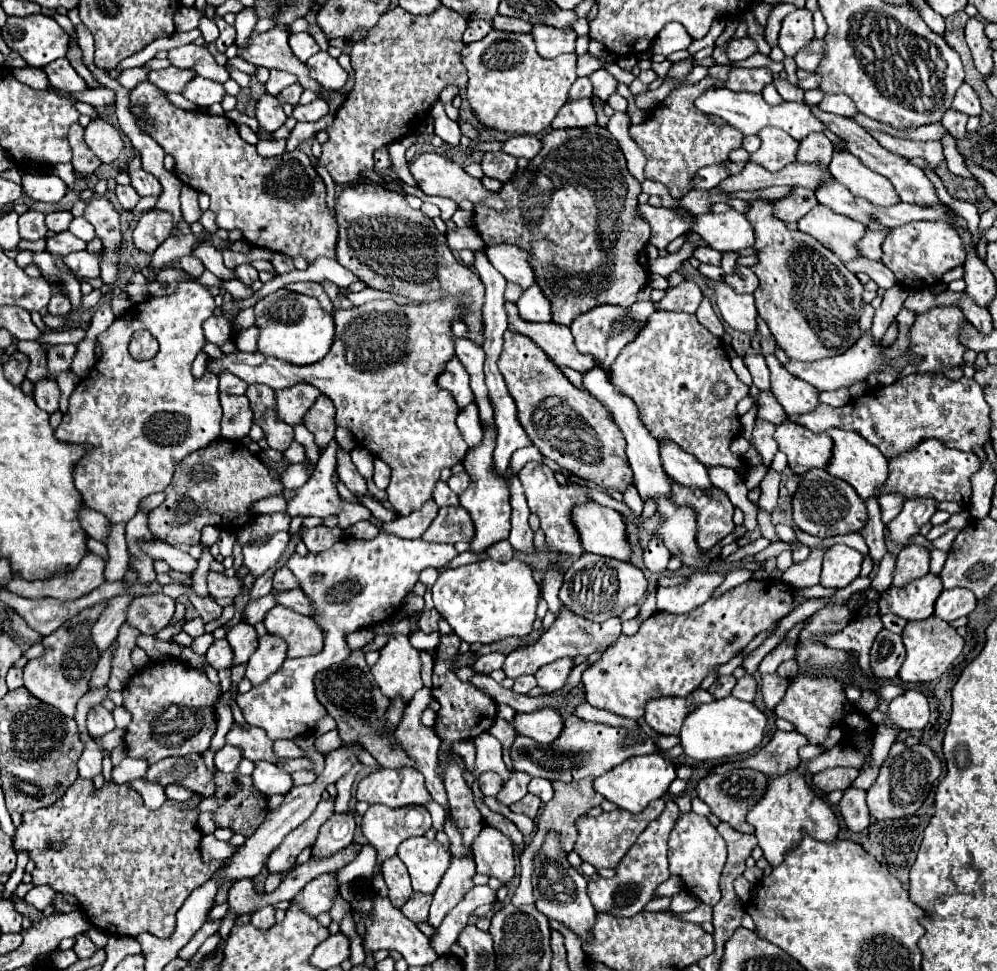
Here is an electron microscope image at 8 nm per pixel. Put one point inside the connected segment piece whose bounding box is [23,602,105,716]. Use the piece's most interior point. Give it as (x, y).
(60, 677)

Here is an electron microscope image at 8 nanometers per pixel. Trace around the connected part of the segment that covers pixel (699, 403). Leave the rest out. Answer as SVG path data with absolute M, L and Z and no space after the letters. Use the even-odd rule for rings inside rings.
M655 310L641 334L621 350L609 368L609 380L621 394L633 398L641 422L657 442L677 442L681 450L697 456L707 468L745 468L743 458L733 454L729 446L741 432L735 404L749 392L749 386L731 370L721 340L703 328L695 314ZM715 382L729 386L725 398L715 396Z

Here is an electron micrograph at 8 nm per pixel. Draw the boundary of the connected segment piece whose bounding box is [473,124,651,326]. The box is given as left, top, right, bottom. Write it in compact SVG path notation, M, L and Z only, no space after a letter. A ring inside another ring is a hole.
M593 124L587 128L549 130L543 136L539 170L537 166L529 166L523 172L517 172L517 176L509 180L497 194L499 198L505 198L507 212L497 214L487 206L477 204L473 224L487 246L505 242L521 246L529 252L537 286L549 298L553 308L551 322L569 326L573 318L587 312L589 308L601 304L631 308L637 302L637 292L649 284L649 258L645 246L649 242L651 230L645 220L635 216L641 184L629 174L625 156L607 128Z

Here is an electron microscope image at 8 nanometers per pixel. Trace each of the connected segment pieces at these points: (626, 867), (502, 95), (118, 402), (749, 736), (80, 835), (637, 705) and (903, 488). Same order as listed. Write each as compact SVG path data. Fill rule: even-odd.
M673 800L667 802L659 818L655 818L637 838L637 842L627 850L615 868L613 878L599 878L589 882L589 898L597 912L609 912L613 916L635 916L645 908L645 904L655 896L655 890L661 882L669 878L669 860L667 860L667 842L673 822L679 818L679 808Z
M491 30L483 40L467 44L461 58L469 72L467 100L471 108L477 110L479 120L487 128L501 132L537 134L549 128L577 80L577 54L561 54L545 60L537 54L531 34Z
M181 282L177 292L171 296L151 298L141 304L133 304L127 314L117 318L105 332L97 336L103 348L103 358L93 366L93 370L77 384L69 398L69 410L63 414L63 422L55 430L55 436L63 442L91 444L93 450L75 468L75 486L83 496L87 508L101 512L109 522L129 522L139 502L153 494L163 492L171 478L177 462L187 454L209 446L221 434L221 404L219 404L219 378L213 374L203 374L199 380L191 374L191 364L201 352L205 336L201 324L213 316L215 300L211 292L195 282ZM137 330L149 330L159 340L159 354L151 360L133 360L127 346Z
M727 696L723 700L713 700L711 704L697 706L689 714L689 718L685 718L681 728L681 746L687 756L701 762L745 756L761 744L765 722L767 722L765 714L759 708L755 708L755 704Z
M77 778L73 786L53 804L35 812L25 812L23 822L15 828L13 850L27 852L35 862L33 884L47 884L61 894L77 898L81 910L89 916L93 926L111 936L137 936L149 932L157 938L169 938L175 926L175 914L183 906L185 898L205 880L213 878L213 870L221 870L229 860L203 862L201 858L201 830L197 828L199 798L189 802L167 800L159 810L149 810L143 798L125 782L115 784L105 780L101 788L93 786L93 780Z
M775 578L767 580L747 580L733 590L725 592L719 598L711 598L703 606L691 610L689 614L669 614L669 612L655 612L649 616L639 632L635 636L621 636L609 650L603 652L603 656L591 664L583 672L583 684L585 684L585 700L587 704L609 710L617 716L639 720L645 714L645 704L653 698L661 696L687 696L695 688L699 688L701 680L719 664L729 662L733 656L737 656L759 632L771 628L771 624L783 616L787 616L793 610L795 596L791 588Z
M925 440L915 450L889 460L889 478L881 492L901 492L907 498L933 498L937 502L951 500L961 508L971 500L971 476L981 468L981 460L973 452L957 452L939 440Z

